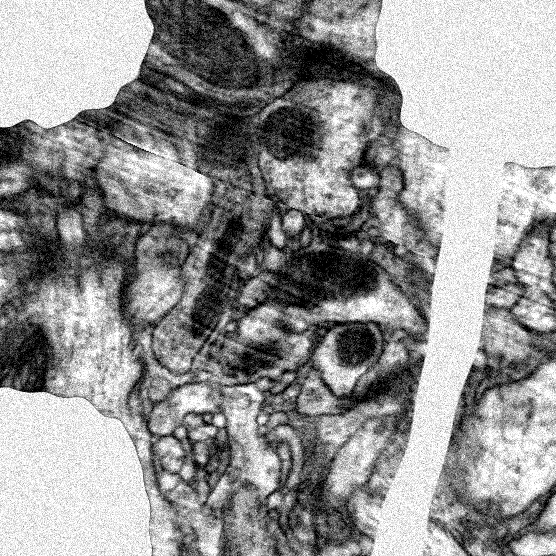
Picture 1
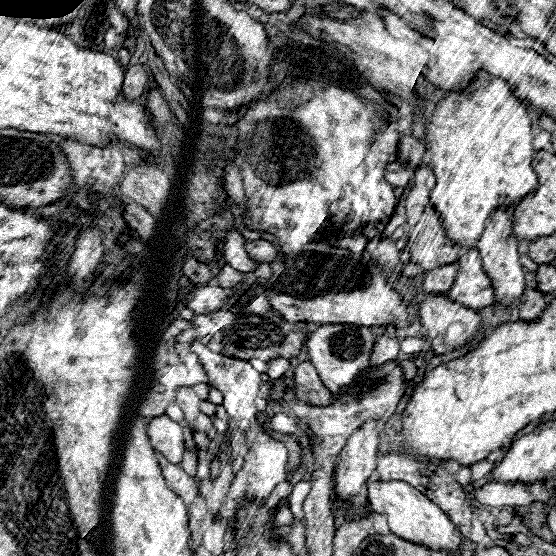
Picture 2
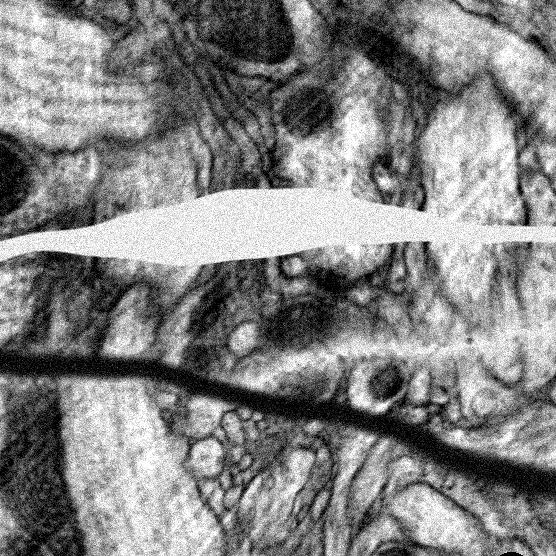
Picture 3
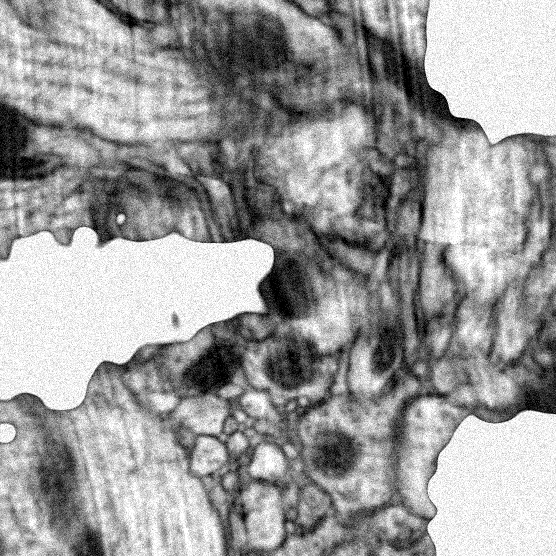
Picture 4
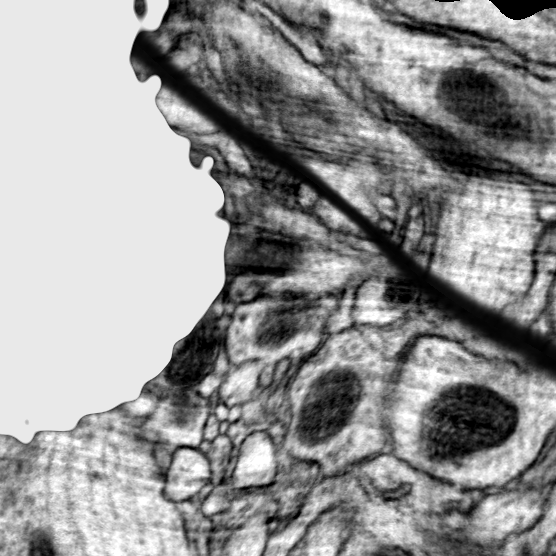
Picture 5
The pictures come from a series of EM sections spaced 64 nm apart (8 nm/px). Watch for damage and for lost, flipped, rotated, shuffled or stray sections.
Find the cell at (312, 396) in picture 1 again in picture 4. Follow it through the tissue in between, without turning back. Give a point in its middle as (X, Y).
(340, 387)

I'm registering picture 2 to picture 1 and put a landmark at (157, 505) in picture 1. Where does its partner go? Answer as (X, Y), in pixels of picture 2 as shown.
(166, 499)

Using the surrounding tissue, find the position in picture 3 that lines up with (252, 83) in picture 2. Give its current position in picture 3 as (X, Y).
(295, 57)

